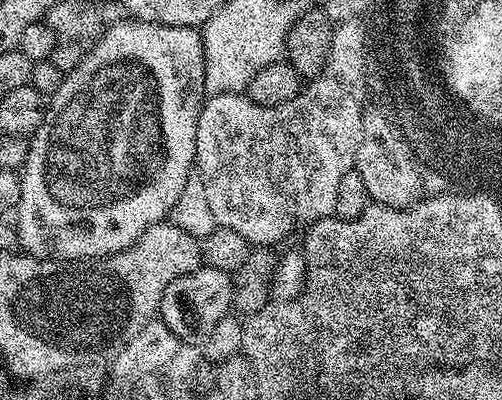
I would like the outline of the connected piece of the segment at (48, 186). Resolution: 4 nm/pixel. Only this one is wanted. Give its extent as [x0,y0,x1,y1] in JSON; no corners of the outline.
[16,16,206,260]

